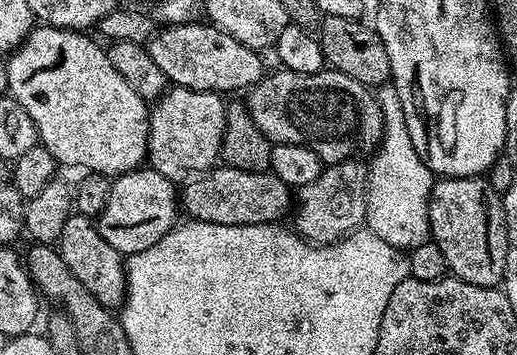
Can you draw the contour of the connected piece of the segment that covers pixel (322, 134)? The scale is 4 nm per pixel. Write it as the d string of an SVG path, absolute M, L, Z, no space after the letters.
M285 68L267 73L245 99L250 119L271 143L304 144L320 156L323 164L333 164L357 155L357 150L373 151L382 140L382 117L377 97L352 76L324 68L315 74L297 74Z

